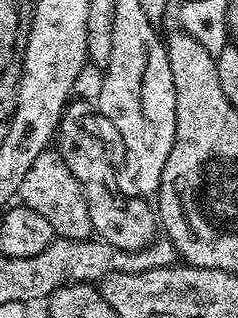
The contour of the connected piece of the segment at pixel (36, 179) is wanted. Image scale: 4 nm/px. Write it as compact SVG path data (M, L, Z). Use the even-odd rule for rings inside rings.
M56 151L43 152L39 159L35 159L35 163L31 163L31 171L27 171L23 179L19 201L31 211L43 215L43 219L51 223L57 237L88 241L94 236L91 211L87 207L87 199L83 195L81 185L75 175L71 175L67 163L63 163L61 154Z

